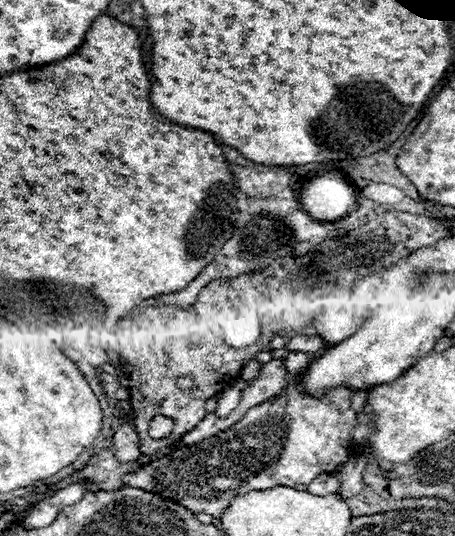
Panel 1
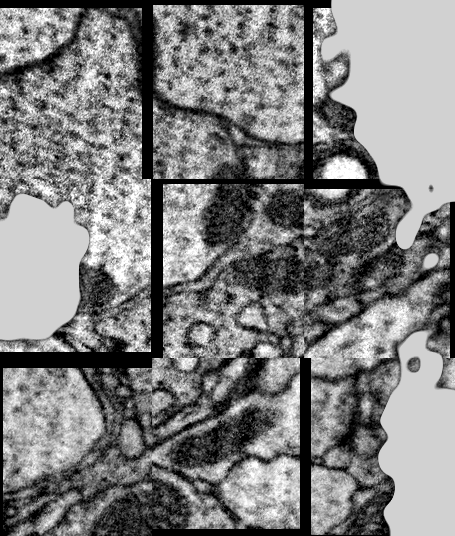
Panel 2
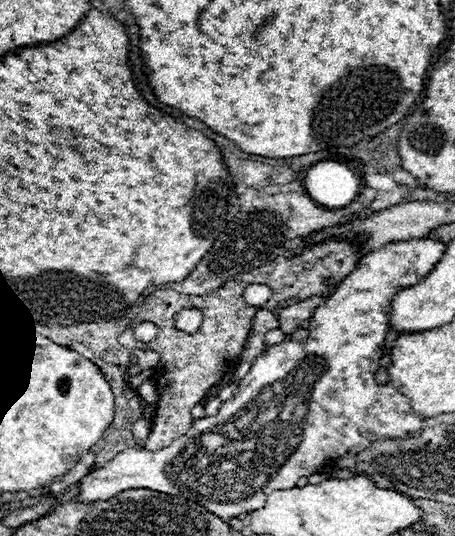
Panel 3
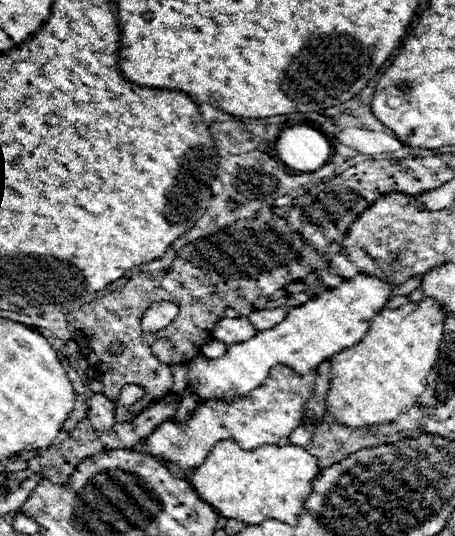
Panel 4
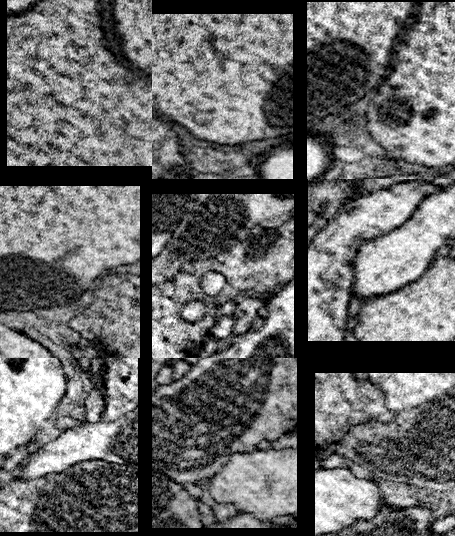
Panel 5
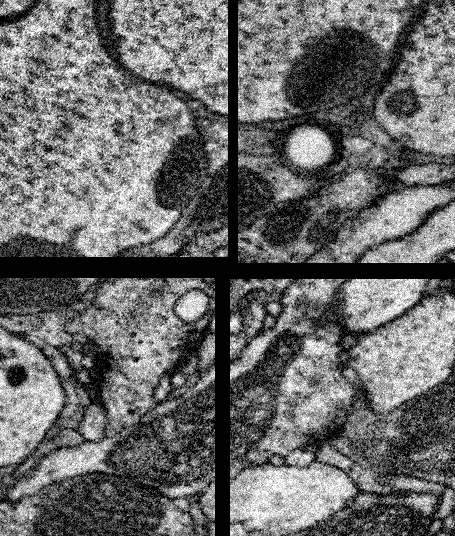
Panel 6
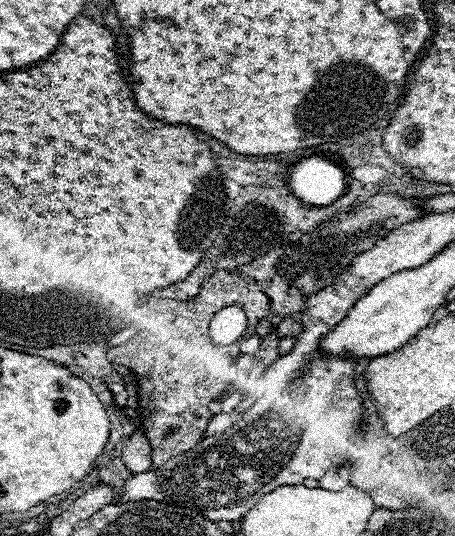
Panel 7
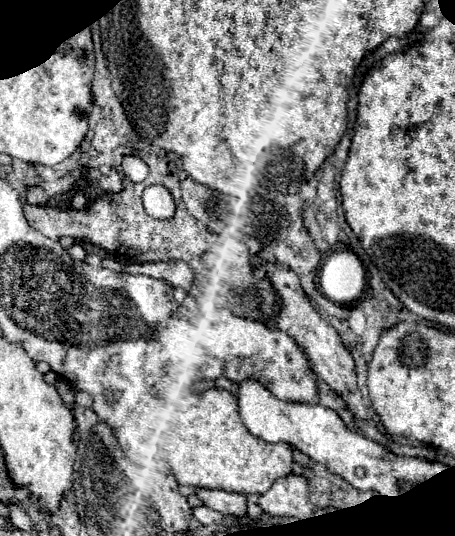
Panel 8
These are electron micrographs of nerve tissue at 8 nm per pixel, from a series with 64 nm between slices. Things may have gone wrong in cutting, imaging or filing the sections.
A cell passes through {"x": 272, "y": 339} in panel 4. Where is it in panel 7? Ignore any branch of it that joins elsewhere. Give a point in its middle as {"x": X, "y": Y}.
{"x": 397, "y": 308}

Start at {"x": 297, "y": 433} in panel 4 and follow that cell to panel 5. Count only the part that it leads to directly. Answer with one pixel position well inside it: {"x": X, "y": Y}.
{"x": 292, "y": 439}

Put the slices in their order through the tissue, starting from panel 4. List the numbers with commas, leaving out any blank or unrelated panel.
4, 2, 1, 7, 6, 5, 3, 8

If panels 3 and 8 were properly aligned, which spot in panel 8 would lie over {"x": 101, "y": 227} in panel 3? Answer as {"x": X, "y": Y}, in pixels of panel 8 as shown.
{"x": 217, "y": 90}

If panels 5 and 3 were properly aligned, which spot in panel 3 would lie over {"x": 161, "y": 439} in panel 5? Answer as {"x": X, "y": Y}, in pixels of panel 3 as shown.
{"x": 200, "y": 470}

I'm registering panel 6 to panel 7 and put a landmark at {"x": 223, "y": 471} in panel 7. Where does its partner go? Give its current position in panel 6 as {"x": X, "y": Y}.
{"x": 177, "y": 443}

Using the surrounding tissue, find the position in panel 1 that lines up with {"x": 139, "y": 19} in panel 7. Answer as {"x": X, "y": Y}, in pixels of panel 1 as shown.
{"x": 162, "y": 22}

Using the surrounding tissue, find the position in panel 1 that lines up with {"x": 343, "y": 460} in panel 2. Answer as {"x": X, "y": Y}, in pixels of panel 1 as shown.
{"x": 330, "y": 486}

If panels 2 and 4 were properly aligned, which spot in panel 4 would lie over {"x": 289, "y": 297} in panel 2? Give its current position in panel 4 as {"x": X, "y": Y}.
{"x": 249, "y": 274}

